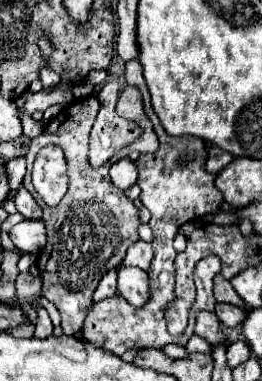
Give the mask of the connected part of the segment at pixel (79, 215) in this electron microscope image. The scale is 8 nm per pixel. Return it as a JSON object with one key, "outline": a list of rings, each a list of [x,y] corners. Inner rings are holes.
{"outline":[[[126,86],[124,92],[120,94],[118,104],[116,104],[116,114],[136,122],[142,128],[142,134],[127,147],[119,150],[106,164],[100,168],[94,168],[88,160],[88,144],[90,144],[90,130],[94,126],[98,114],[98,100],[94,96],[82,98],[66,106],[60,114],[60,118],[54,118],[48,122],[46,130],[32,140],[30,150],[26,152],[26,176],[24,176],[24,186],[30,190],[30,194],[35,198],[39,206],[44,210],[42,220],[46,222],[48,230],[48,244],[40,252],[38,268],[42,272],[42,296],[48,298],[56,310],[62,316],[62,332],[64,334],[74,334],[90,306],[92,306],[92,294],[102,280],[102,276],[120,264],[124,258],[126,250],[138,242],[136,228],[140,226],[138,220],[138,210],[132,204],[132,200],[126,198],[126,194],[116,188],[110,180],[110,166],[121,158],[127,157],[132,151],[140,154],[150,154],[158,150],[158,138],[154,132],[154,126],[144,114],[144,104],[142,104],[142,94],[138,94],[138,88]],[[46,144],[56,144],[64,150],[67,162],[68,191],[64,200],[50,208],[35,191],[32,184],[32,169],[36,154],[42,146]],[[122,254],[122,256],[116,256]]]}

